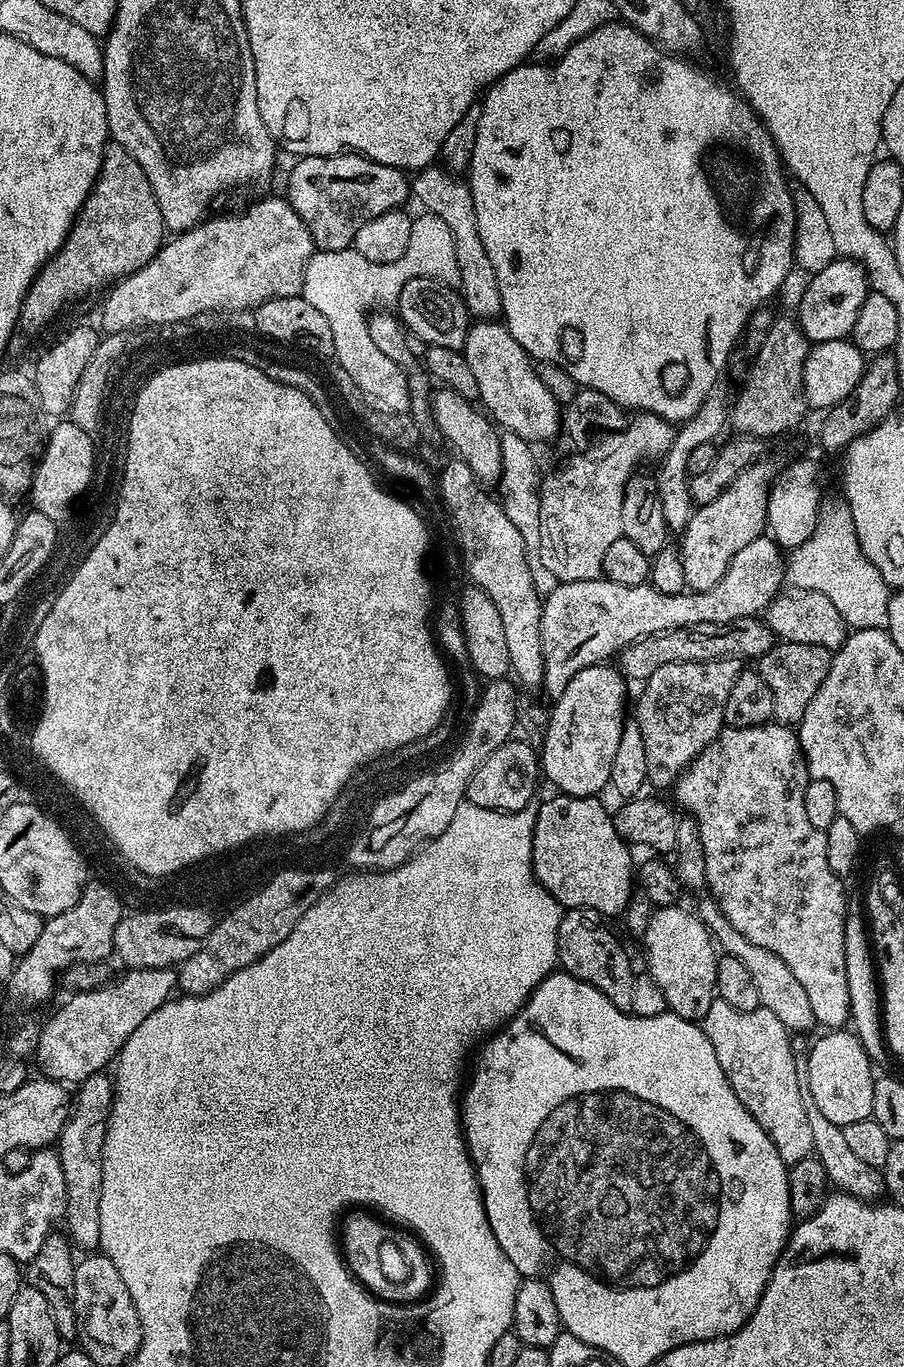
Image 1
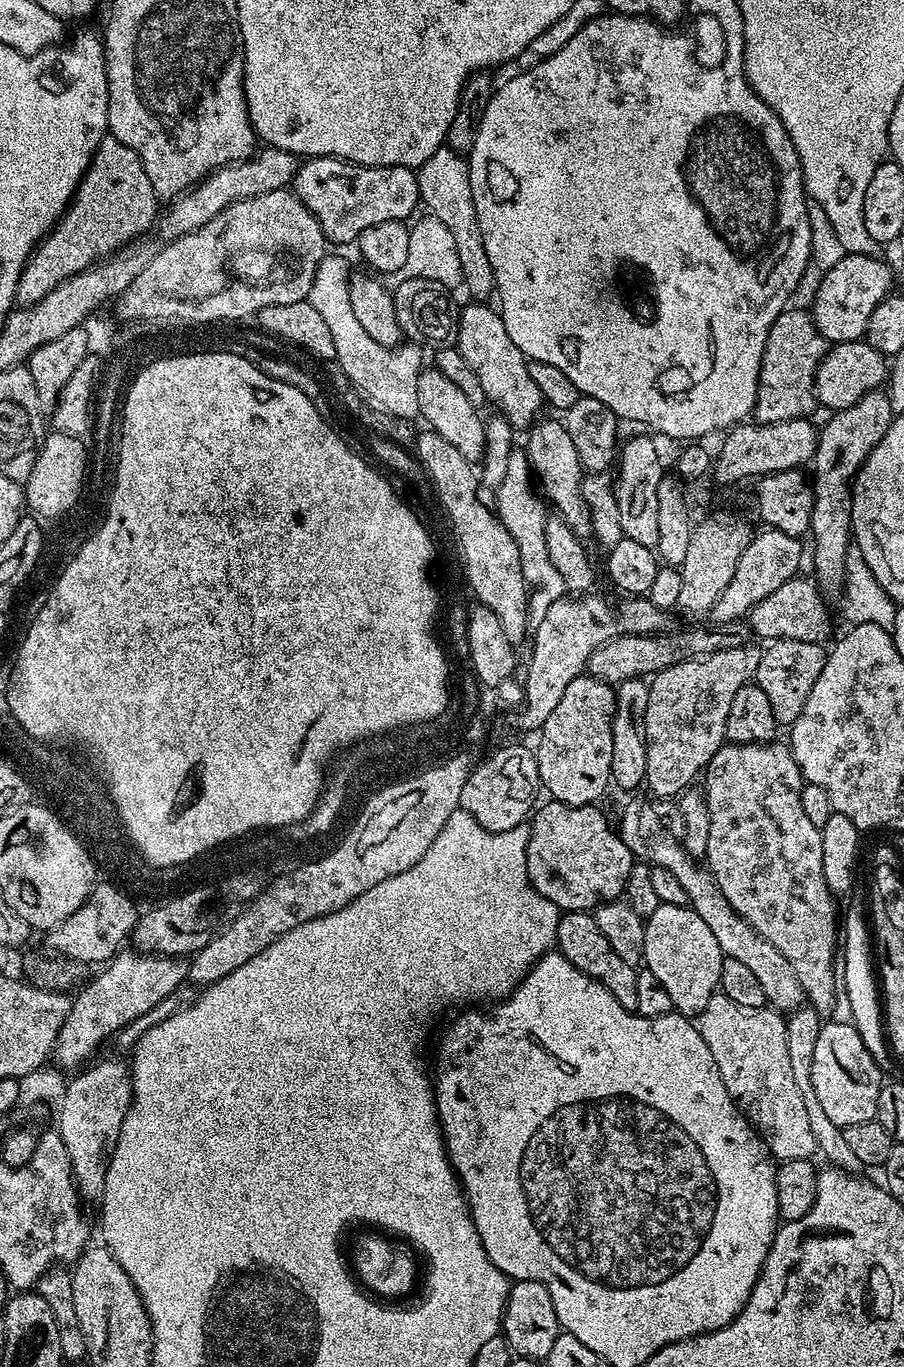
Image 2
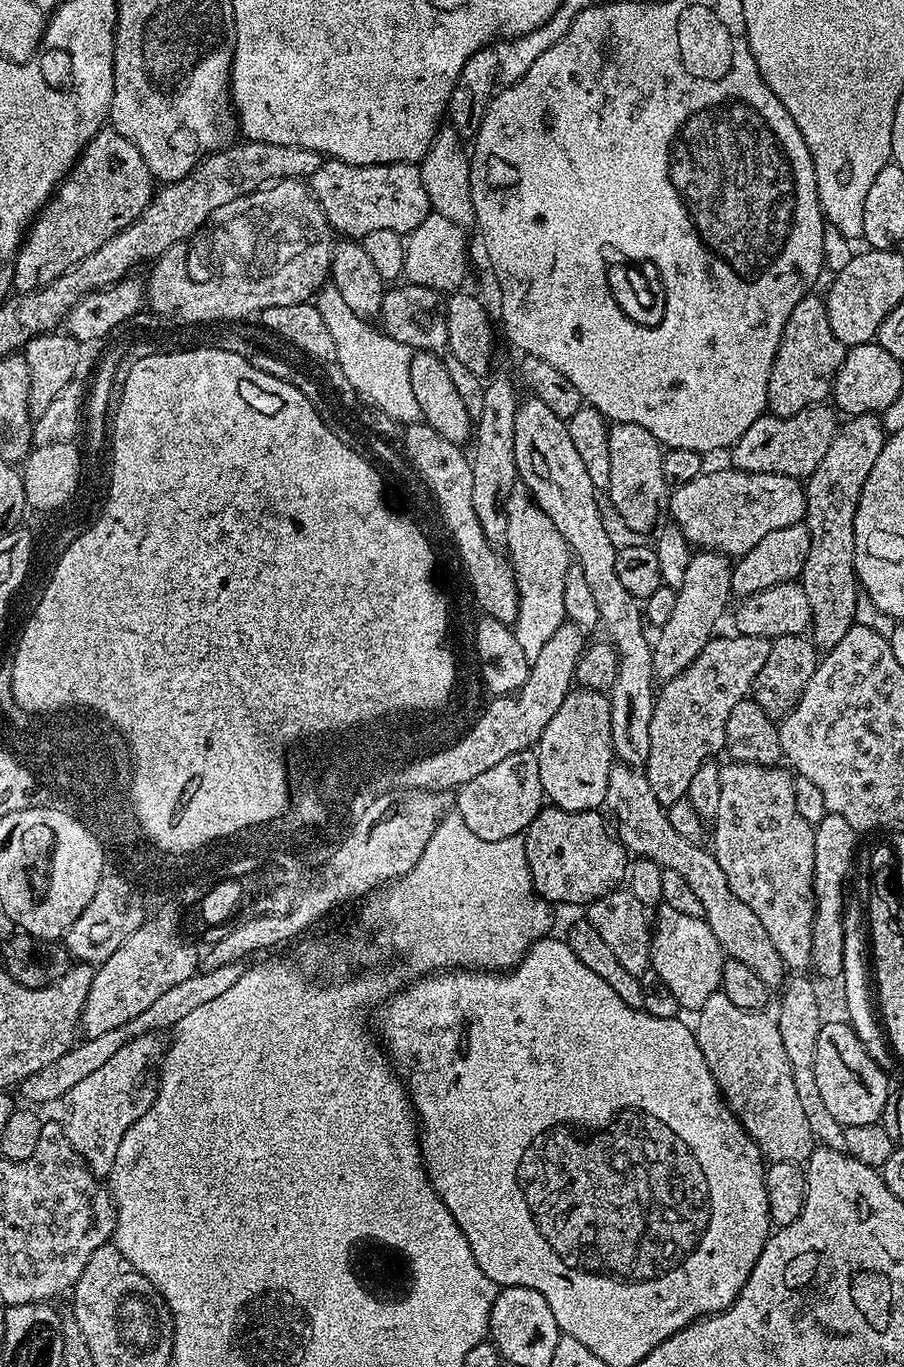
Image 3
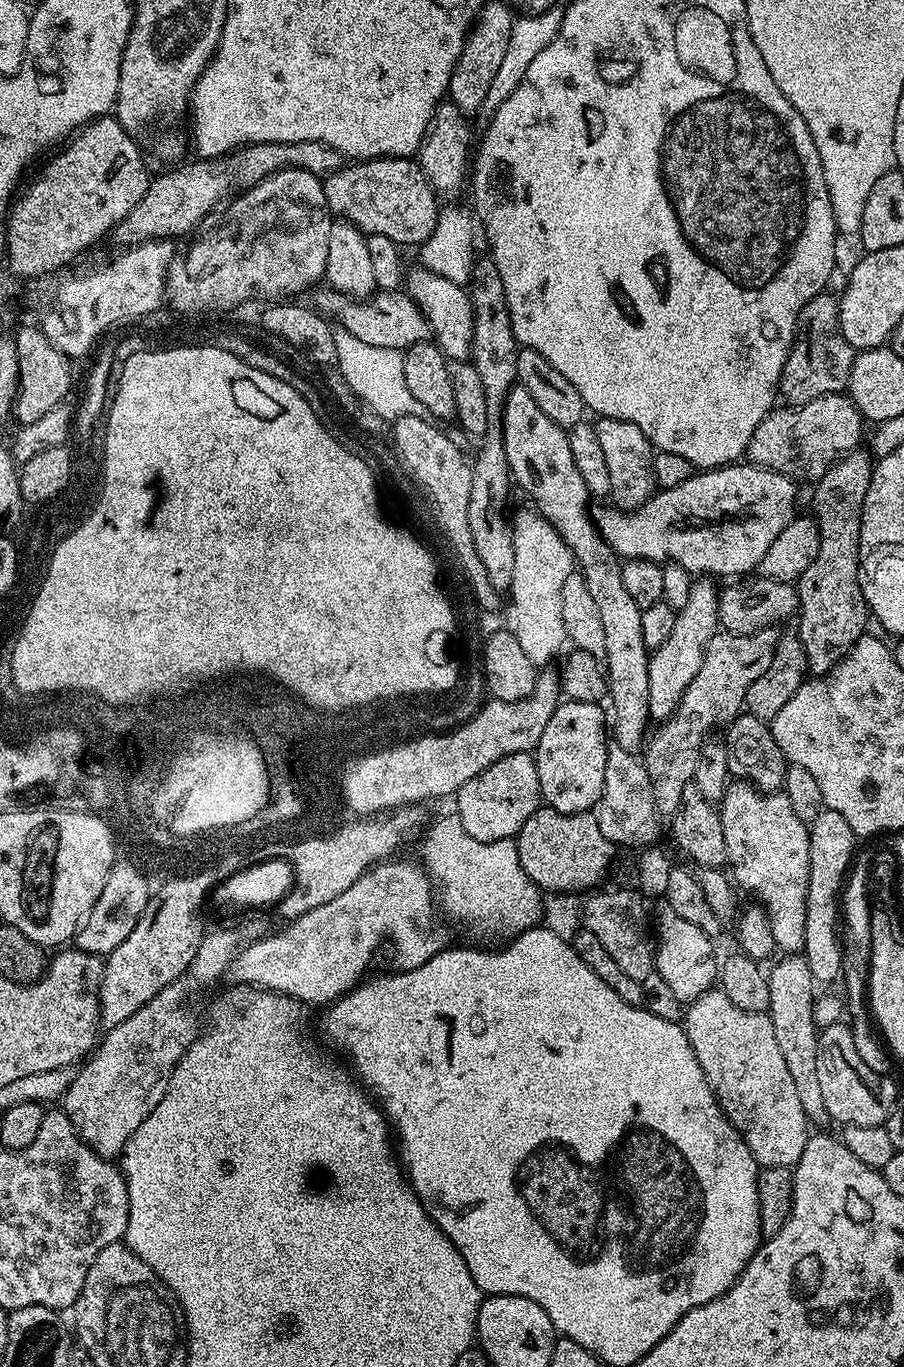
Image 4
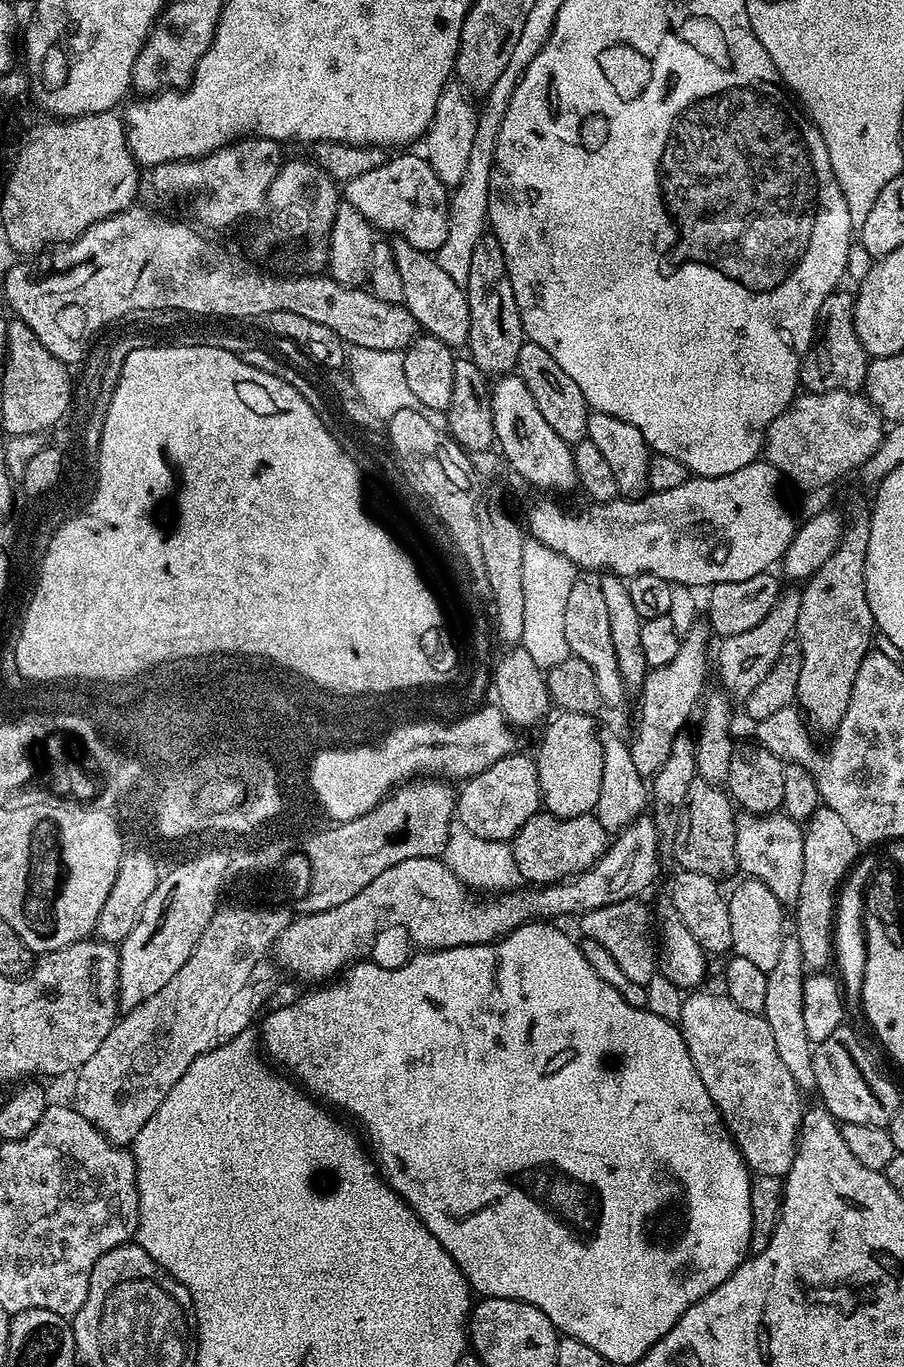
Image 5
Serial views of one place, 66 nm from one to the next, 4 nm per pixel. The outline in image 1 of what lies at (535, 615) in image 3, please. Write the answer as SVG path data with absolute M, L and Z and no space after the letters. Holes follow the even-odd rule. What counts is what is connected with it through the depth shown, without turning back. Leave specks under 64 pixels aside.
M500 432L500 445L502 446L502 474L498 485L498 499L504 505L506 518L514 522L518 534L522 534L522 542L526 542L528 551L528 565L530 578L534 578L534 586L540 591L541 597L549 596L556 589L558 581L550 570L542 563L540 553L540 481L542 471L536 461L537 449L527 444L518 434L513 432Z

